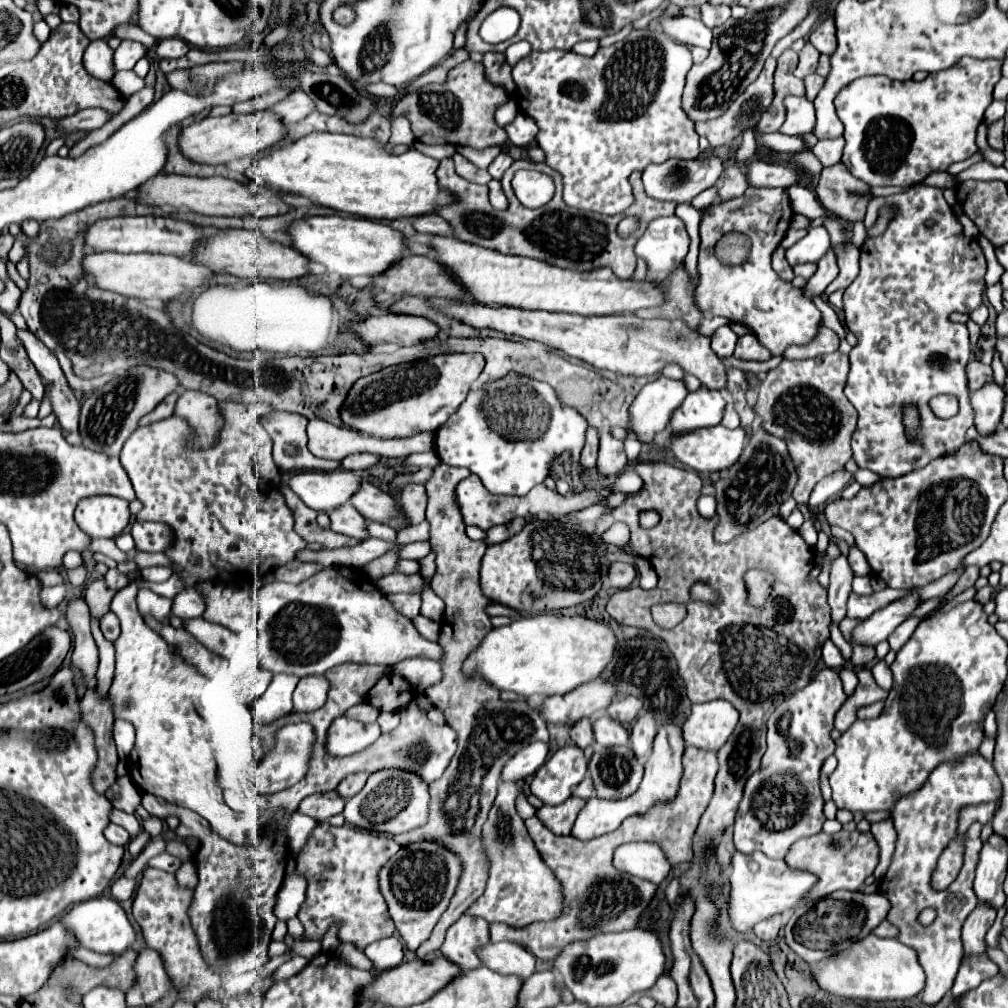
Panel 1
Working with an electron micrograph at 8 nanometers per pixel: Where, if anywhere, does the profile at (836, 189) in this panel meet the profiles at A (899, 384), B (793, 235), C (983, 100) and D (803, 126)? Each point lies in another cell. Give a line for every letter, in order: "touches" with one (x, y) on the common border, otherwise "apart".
A: touches (866, 208)
B: apart
C: touches (853, 174)
D: apart

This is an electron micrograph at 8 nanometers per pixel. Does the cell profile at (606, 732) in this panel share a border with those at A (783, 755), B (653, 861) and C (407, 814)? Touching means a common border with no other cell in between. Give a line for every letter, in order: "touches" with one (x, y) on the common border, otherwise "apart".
A: apart
B: apart
C: apart

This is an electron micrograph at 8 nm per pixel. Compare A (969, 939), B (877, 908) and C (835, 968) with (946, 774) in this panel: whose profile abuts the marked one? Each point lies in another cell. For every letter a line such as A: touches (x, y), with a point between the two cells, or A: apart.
A: touches (961, 930)
B: touches (889, 903)
C: touches (917, 961)

